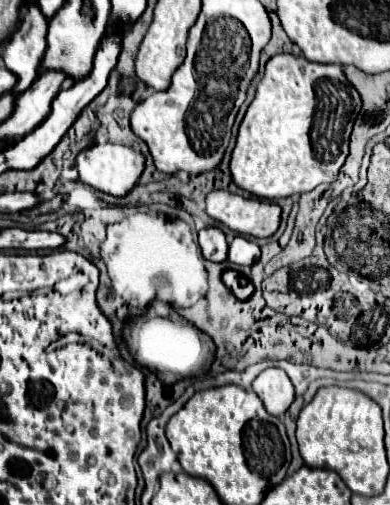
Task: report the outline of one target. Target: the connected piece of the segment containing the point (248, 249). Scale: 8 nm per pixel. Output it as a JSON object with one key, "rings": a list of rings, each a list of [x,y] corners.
{"rings":[[[237,236],[229,244],[229,262],[237,264],[237,266],[249,268],[255,260],[259,260],[259,256],[261,256],[261,248],[245,236]]]}

